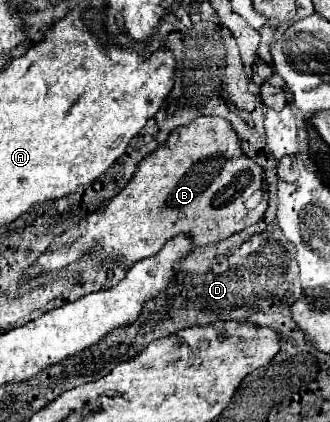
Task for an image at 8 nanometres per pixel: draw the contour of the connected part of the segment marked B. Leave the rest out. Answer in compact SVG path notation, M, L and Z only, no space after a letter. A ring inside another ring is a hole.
M199 116L191 124L173 130L167 142L163 142L155 152L147 154L137 164L137 170L129 184L115 198L111 198L93 214L85 216L77 226L57 236L47 248L47 252L27 270L27 276L33 278L47 270L61 270L67 264L77 262L87 252L97 254L101 258L115 256L125 266L131 266L129 262L137 262L157 254L163 248L163 244L177 234L189 234L195 246L219 242L259 222L267 206L269 188L265 180L265 170L241 150L241 138L233 130L231 122L219 116Z

